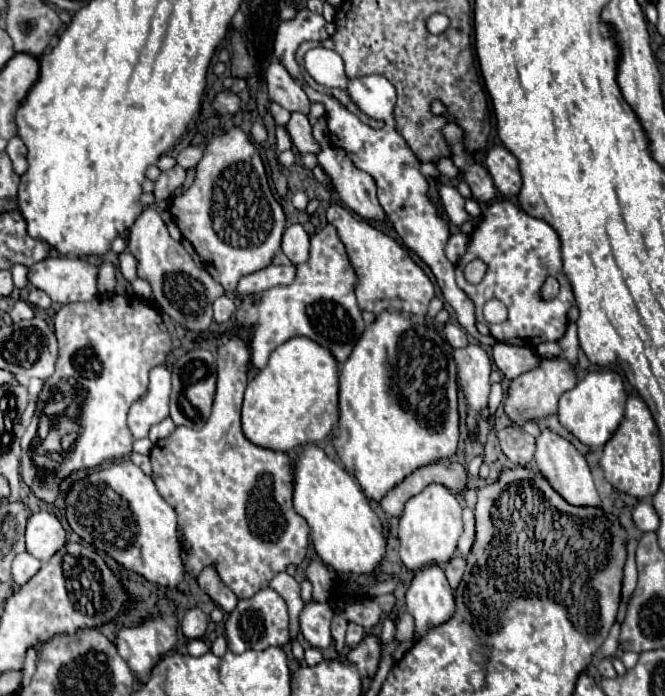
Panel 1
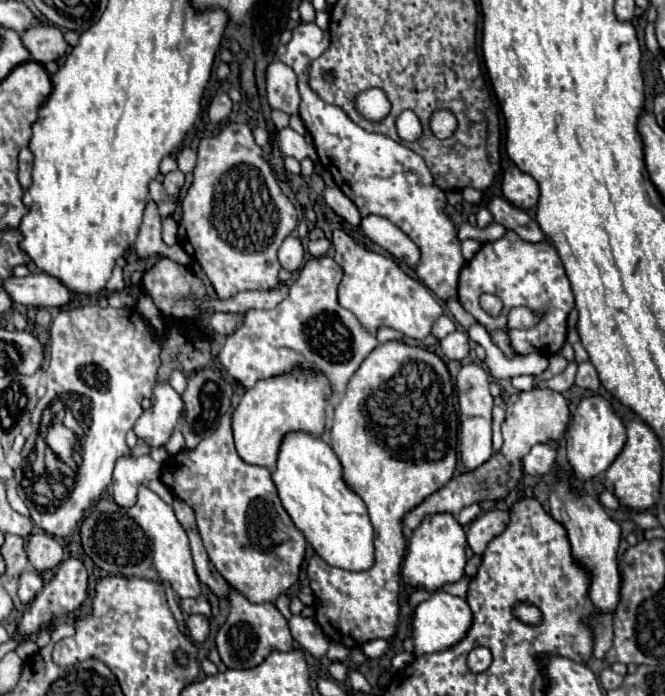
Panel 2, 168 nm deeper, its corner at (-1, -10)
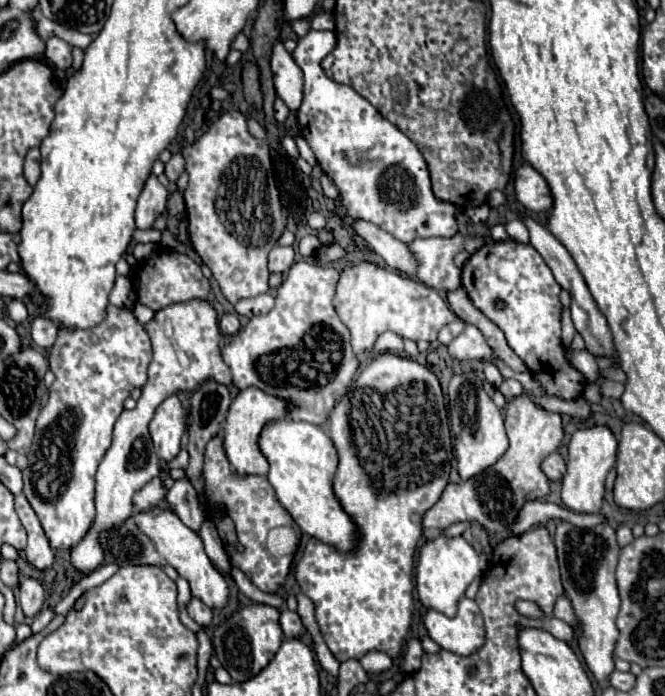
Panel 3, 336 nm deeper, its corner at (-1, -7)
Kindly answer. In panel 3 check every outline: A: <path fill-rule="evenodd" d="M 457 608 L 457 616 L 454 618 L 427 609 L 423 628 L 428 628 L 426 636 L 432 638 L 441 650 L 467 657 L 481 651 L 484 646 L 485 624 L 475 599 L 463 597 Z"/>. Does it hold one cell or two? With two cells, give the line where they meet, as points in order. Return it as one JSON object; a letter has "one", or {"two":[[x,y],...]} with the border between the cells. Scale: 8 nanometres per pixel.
{"A":"one"}

